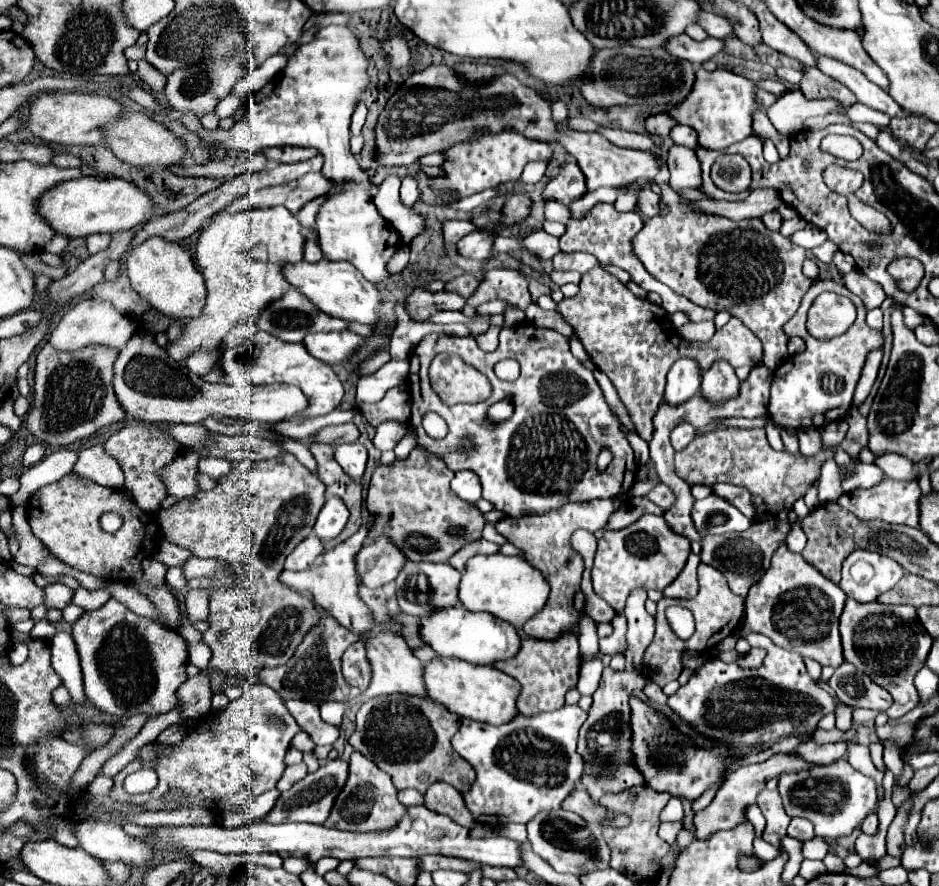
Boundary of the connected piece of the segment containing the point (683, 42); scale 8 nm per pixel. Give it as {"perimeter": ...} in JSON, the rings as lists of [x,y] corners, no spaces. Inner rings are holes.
{"perimeter":[[[678,34],[678,36],[672,36],[670,40],[666,40],[664,50],[678,60],[686,60],[690,64],[700,66],[702,62],[710,60],[712,56],[716,56],[722,50],[722,40],[706,38],[702,42],[694,42],[686,34]]]}

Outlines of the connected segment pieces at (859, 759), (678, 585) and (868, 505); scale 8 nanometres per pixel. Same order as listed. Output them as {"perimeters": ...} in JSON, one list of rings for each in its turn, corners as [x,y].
{"perimeters":[[[[852,744],[848,746],[848,752],[846,752],[846,760],[858,770],[862,772],[864,776],[872,778],[876,782],[876,790],[878,790],[878,802],[884,798],[884,788],[882,788],[882,778],[884,778],[884,772],[880,772],[872,760],[870,760],[870,752],[866,746],[860,746],[860,744]]],[[[690,554],[686,566],[676,576],[676,580],[664,588],[664,596],[670,598],[694,598],[698,594],[698,580],[696,580],[696,568],[700,564],[700,556]]],[[[887,477],[881,484],[876,484],[870,489],[856,490],[856,492],[850,492],[848,496],[842,494],[838,502],[860,520],[884,520],[888,524],[916,526],[918,524],[918,498],[920,498],[920,488],[917,481],[897,481]]]]}

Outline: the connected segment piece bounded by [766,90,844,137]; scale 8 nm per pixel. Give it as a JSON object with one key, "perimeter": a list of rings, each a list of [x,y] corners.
{"perimeter":[[[788,90],[768,108],[768,118],[774,128],[783,136],[792,137],[803,129],[803,122],[811,116],[844,112],[832,99],[806,100],[800,90]]]}

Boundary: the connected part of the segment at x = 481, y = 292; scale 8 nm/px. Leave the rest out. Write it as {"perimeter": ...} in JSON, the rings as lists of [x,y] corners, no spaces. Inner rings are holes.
{"perimeter":[[[490,270],[484,274],[474,294],[468,298],[468,304],[480,306],[494,298],[508,300],[510,304],[524,310],[532,302],[526,276],[522,276],[516,270]]]}

